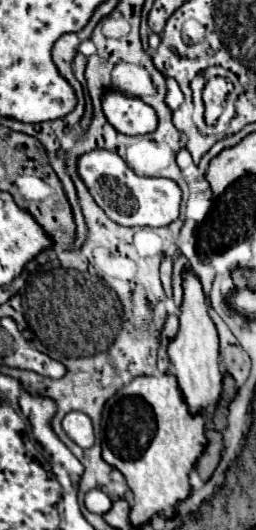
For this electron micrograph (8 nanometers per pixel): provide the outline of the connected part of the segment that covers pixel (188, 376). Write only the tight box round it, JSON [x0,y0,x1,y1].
[168,267,222,413]

